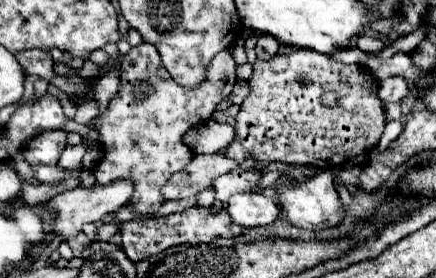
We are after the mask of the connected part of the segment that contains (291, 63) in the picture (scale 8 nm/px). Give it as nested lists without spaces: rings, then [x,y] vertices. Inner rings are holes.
[[[296,48],[288,55],[274,55],[268,61],[256,61],[254,63],[254,75],[250,77],[250,95],[244,99],[240,113],[236,115],[236,137],[226,147],[226,157],[242,163],[248,157],[258,159],[258,163],[250,169],[236,167],[234,171],[228,171],[214,179],[212,187],[216,193],[216,199],[226,203],[230,195],[234,193],[248,193],[254,191],[258,185],[264,169],[270,163],[290,163],[290,165],[312,165],[316,169],[334,169],[346,163],[346,159],[352,159],[354,155],[366,153],[370,147],[374,147],[384,131],[384,107],[378,103],[378,83],[372,79],[372,75],[362,65],[344,65],[334,61],[328,55],[306,51],[304,48]],[[340,73],[346,73],[348,81],[342,83],[338,79]],[[304,75],[308,79],[306,85],[300,85],[296,79]],[[324,91],[336,91],[340,95],[340,105],[334,109],[320,105],[320,95]]]

